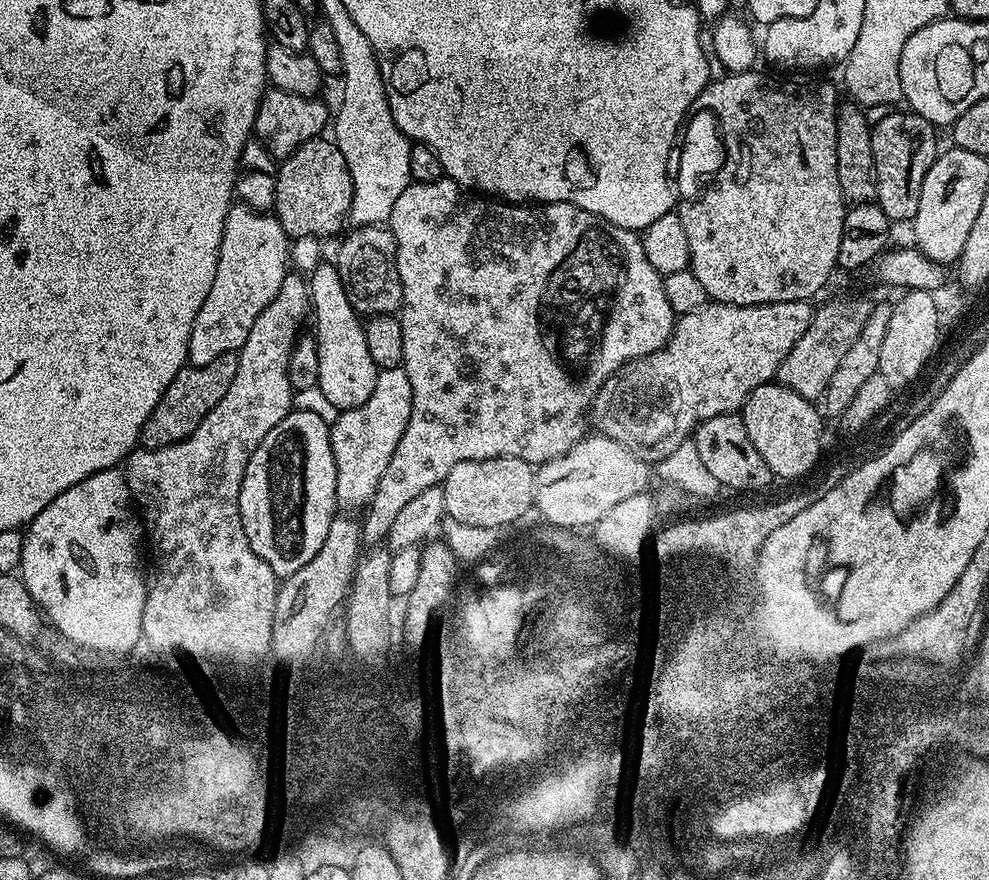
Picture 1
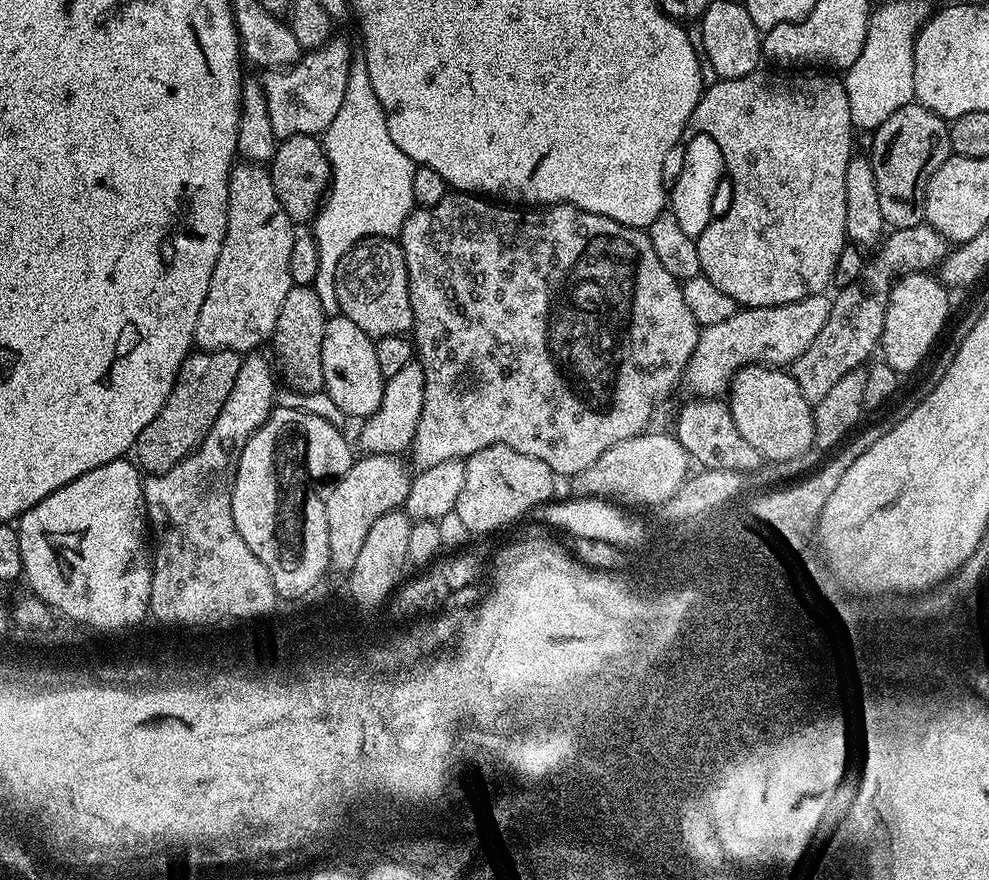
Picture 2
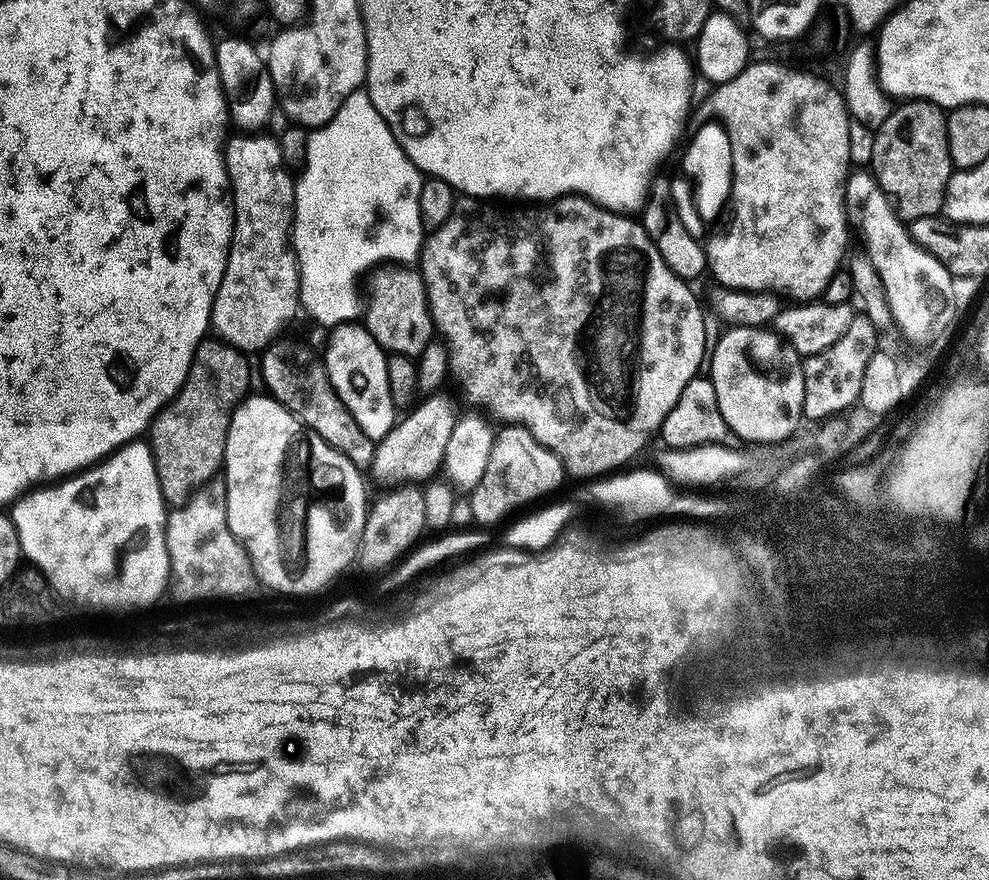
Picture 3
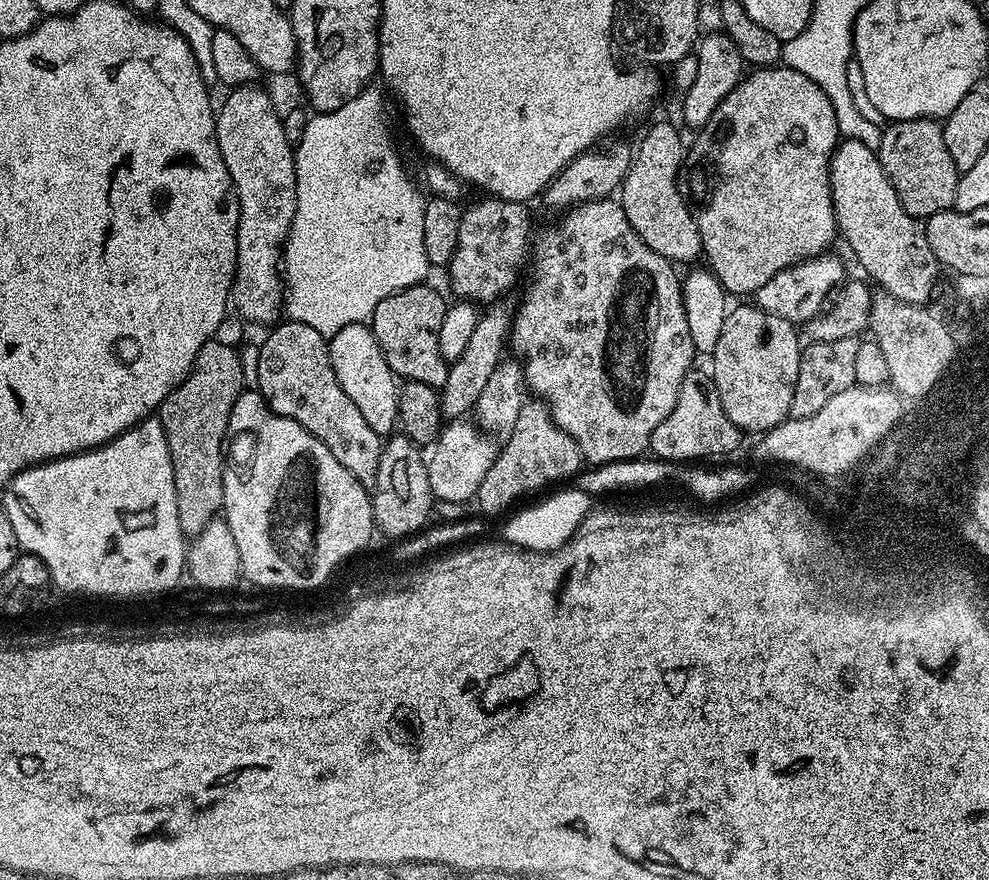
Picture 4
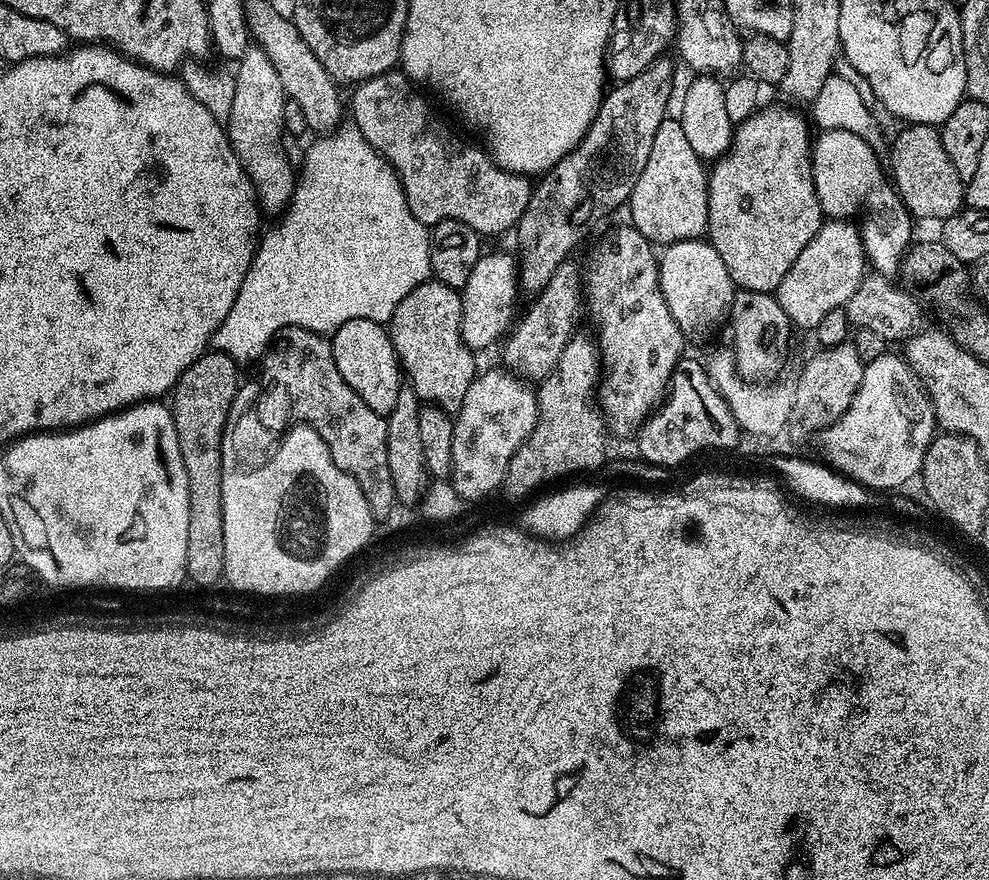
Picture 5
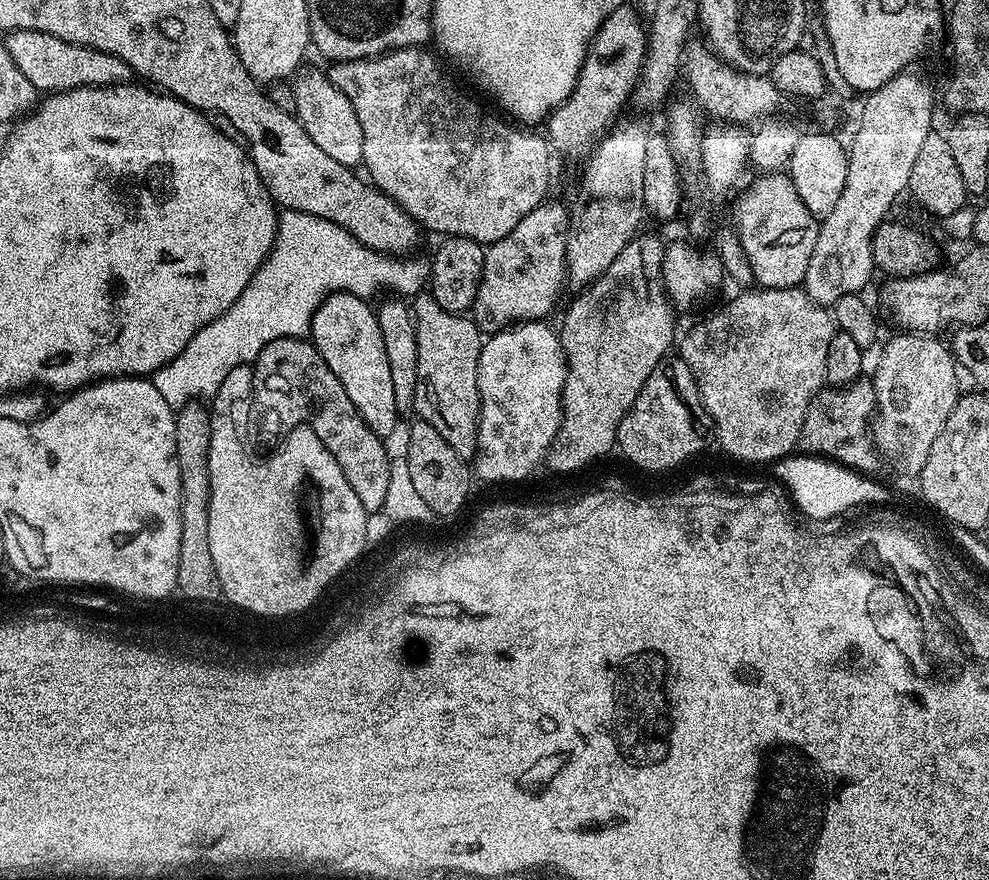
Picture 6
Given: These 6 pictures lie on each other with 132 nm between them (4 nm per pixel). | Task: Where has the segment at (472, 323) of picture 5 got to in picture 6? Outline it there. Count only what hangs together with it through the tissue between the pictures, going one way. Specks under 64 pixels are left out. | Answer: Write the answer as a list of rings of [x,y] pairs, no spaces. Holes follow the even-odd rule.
[[[545,202],[534,210],[530,210],[530,214],[526,214],[526,218],[522,218],[522,222],[518,222],[518,226],[514,226],[514,230],[510,230],[510,234],[506,234],[506,238],[487,245],[484,254],[482,282],[478,286],[474,305],[474,319],[485,333],[498,332],[525,320],[543,321],[547,317],[544,315],[555,306],[560,291],[566,288],[569,219],[570,212],[565,205],[563,208],[560,204]]]

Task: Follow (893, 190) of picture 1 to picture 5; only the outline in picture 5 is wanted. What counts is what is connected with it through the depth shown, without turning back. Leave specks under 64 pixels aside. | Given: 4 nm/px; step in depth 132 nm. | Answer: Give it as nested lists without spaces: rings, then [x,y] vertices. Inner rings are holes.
[[[908,124],[893,138],[890,180],[896,195],[917,221],[943,222],[965,207],[966,182],[954,170],[954,162],[942,146],[939,127],[931,124]]]

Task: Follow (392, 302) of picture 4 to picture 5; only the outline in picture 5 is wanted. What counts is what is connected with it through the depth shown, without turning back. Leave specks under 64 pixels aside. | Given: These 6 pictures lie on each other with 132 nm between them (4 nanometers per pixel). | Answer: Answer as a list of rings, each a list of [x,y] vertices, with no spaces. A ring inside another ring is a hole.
[[[429,278],[398,302],[390,321],[392,345],[407,383],[421,401],[435,404],[449,414],[459,412],[478,375],[473,349],[465,346],[460,337],[461,310],[459,291]]]

